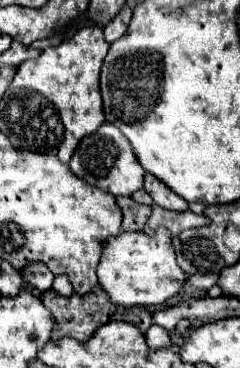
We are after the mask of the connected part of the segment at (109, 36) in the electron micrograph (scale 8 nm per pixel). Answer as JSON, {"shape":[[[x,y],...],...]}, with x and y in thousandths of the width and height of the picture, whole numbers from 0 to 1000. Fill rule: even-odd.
{"shape":[[[479,43],[429,82],[438,82],[438,109],[446,109],[446,114],[479,114],[488,103],[504,103],[504,98],[521,92],[529,71],[504,60],[496,43]]]}

